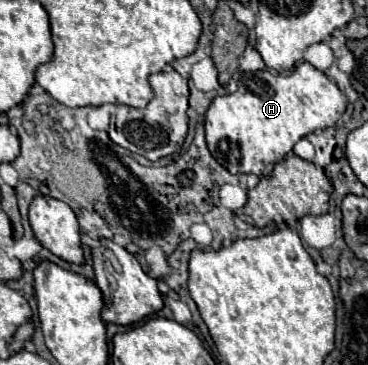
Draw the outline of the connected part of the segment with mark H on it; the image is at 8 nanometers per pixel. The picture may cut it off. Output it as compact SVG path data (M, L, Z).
M300 62L290 74L276 74L268 70L260 72L242 72L238 90L234 94L216 96L206 112L206 142L212 156L230 172L230 174L256 174L272 166L276 160L292 152L294 144L318 128L330 128L346 110L346 96L340 88L326 78L324 72L316 70L308 62Z

